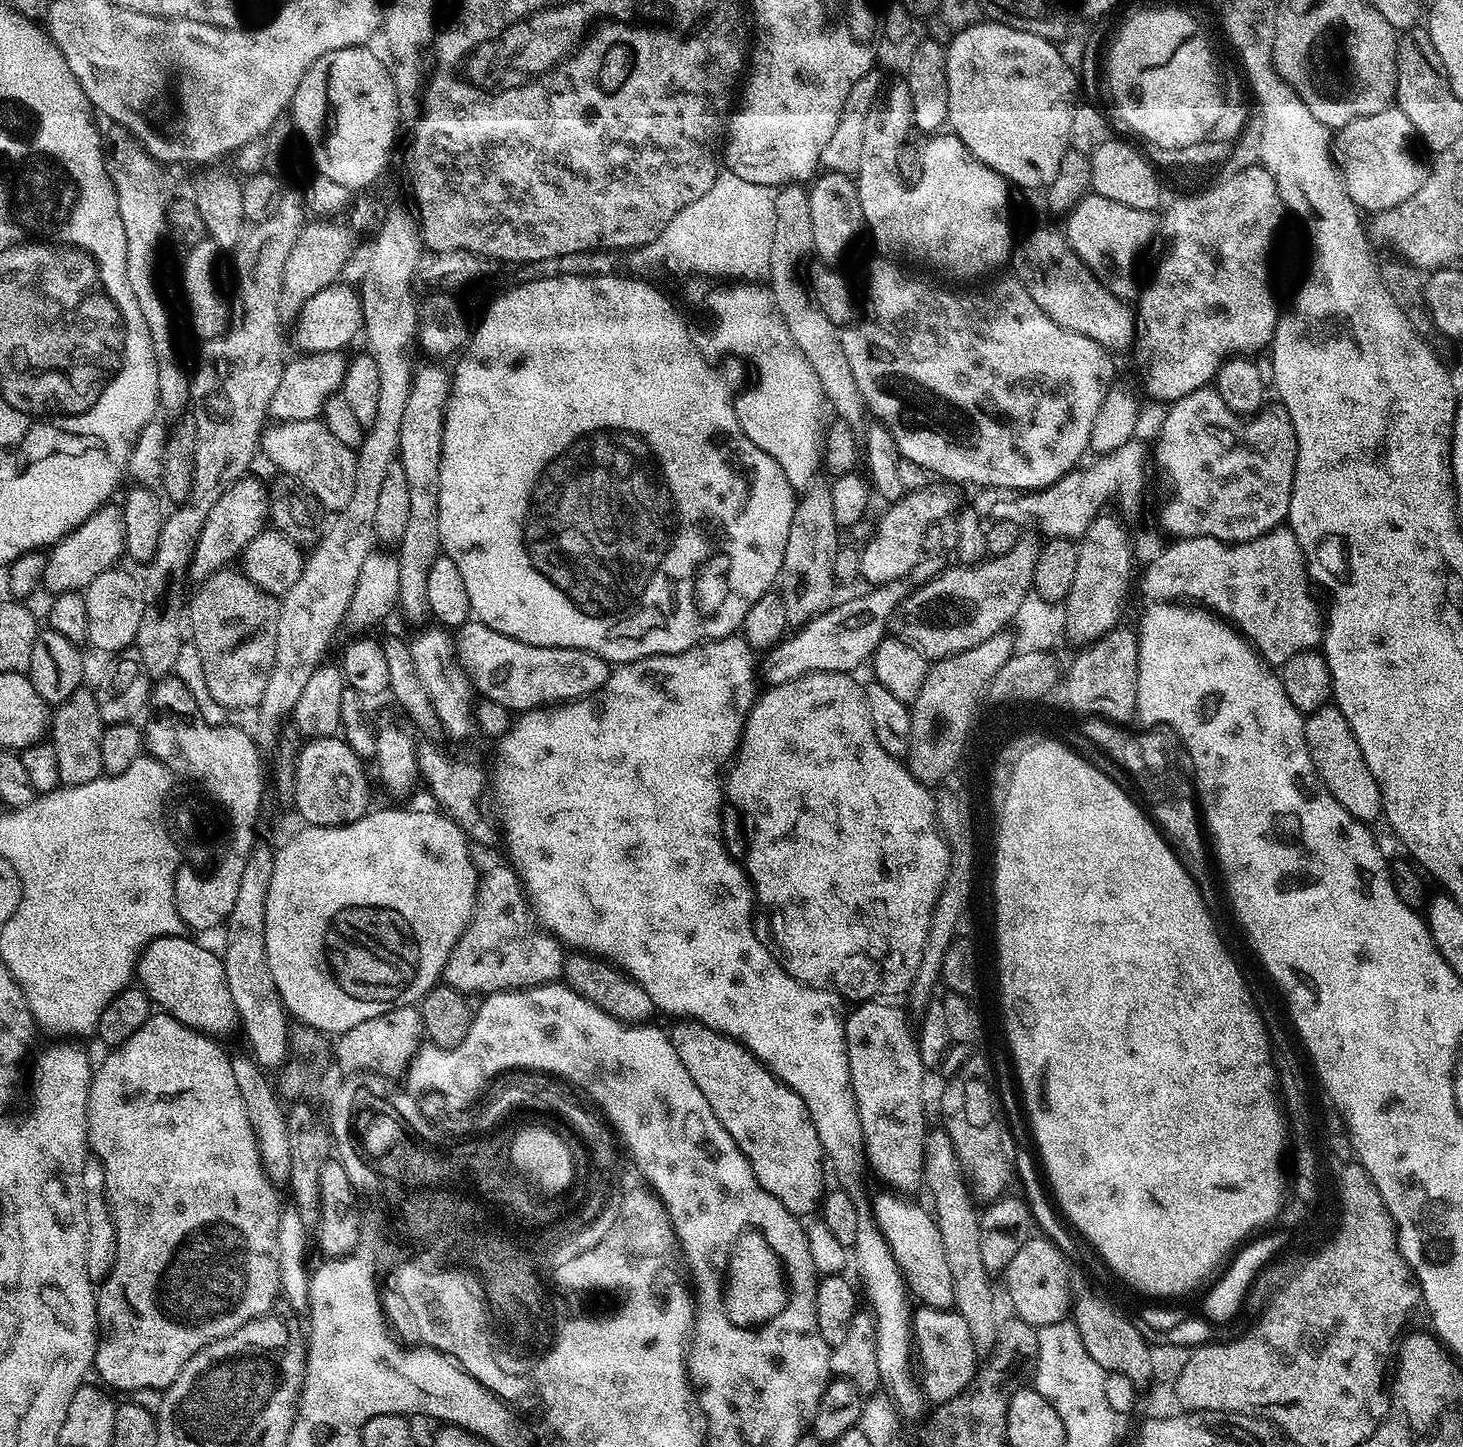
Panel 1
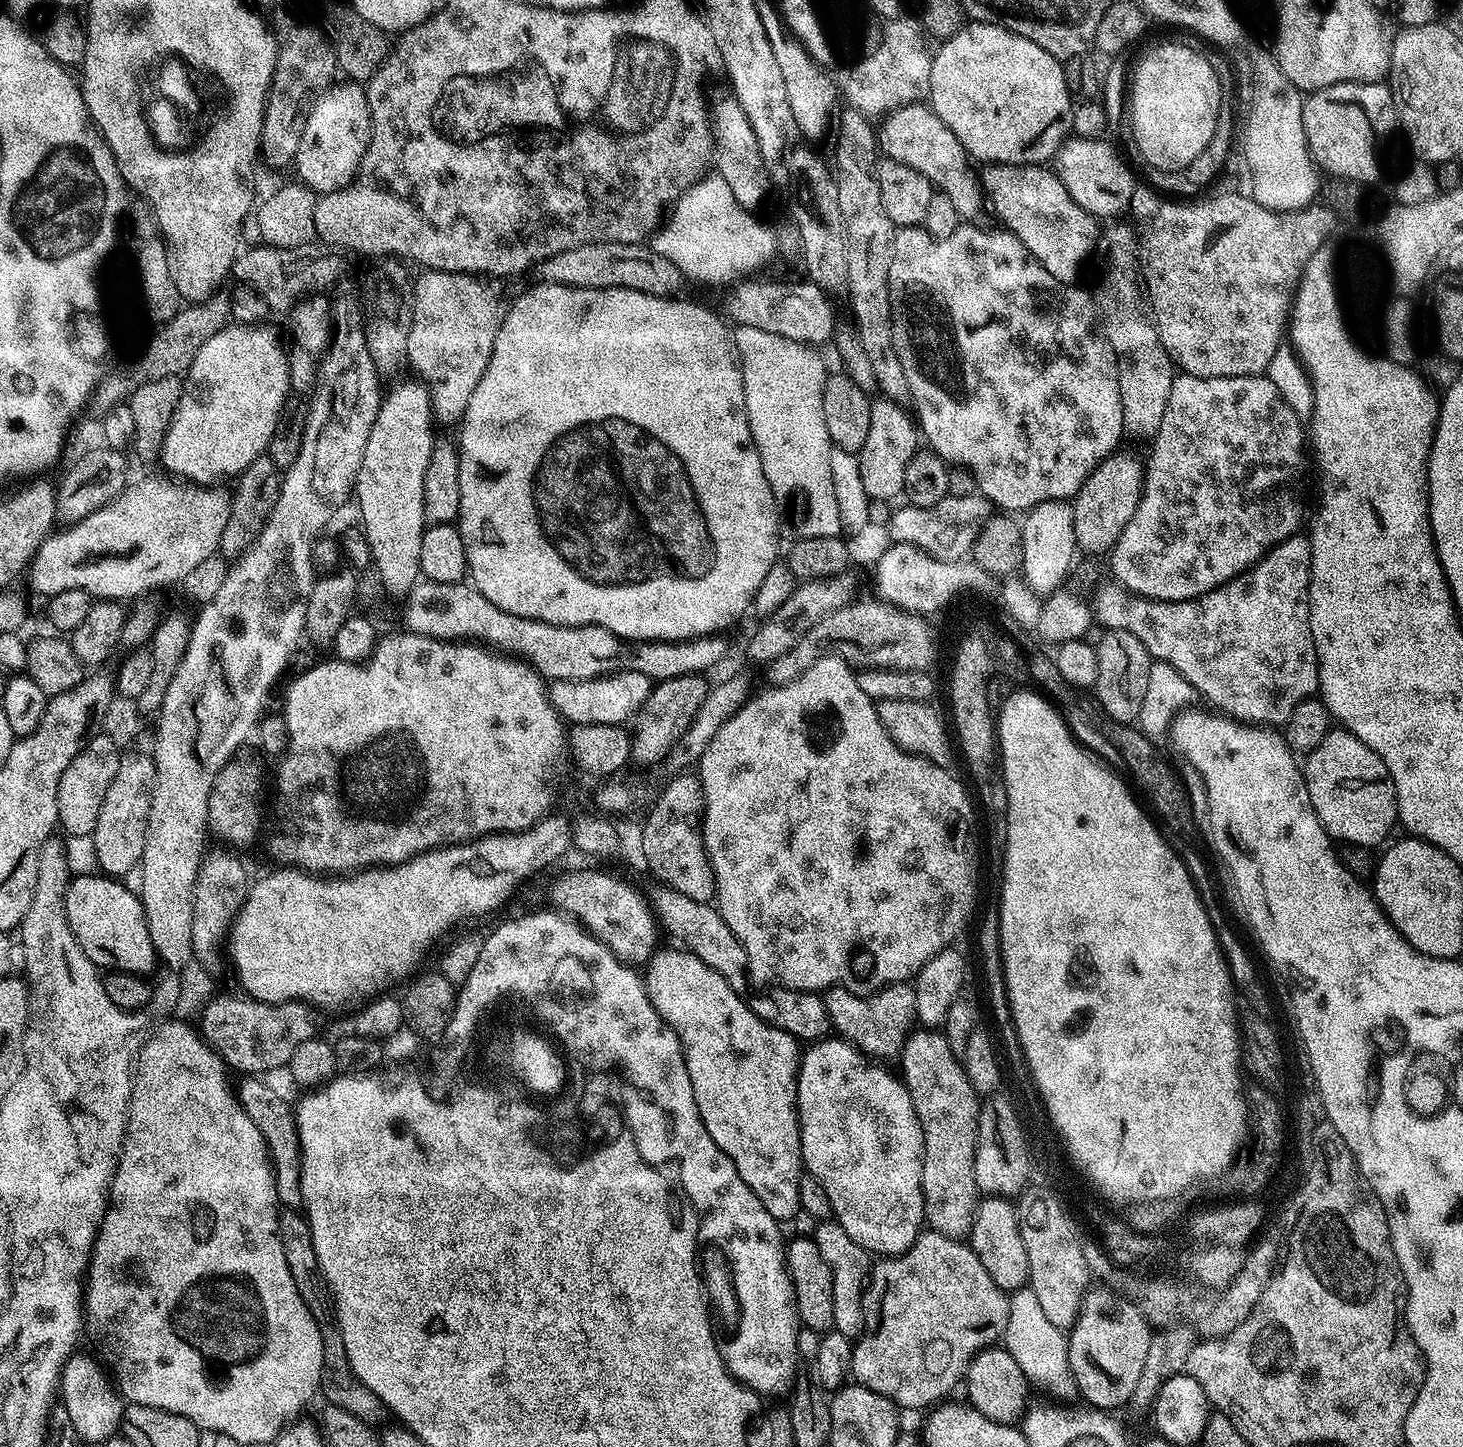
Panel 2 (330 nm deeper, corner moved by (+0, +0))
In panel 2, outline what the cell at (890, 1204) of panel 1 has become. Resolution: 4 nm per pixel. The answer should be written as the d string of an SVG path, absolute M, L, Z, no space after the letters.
M821 1038L815 1042L809 1043L803 1049L800 1057L800 1066L796 1074L796 1114L800 1122L800 1158L803 1167L806 1169L807 1175L813 1176L822 1186L822 1190L826 1190L826 1195L830 1198L830 1206L832 1207L832 1214L837 1224L842 1226L842 1230L846 1230L846 1234L850 1234L850 1238L854 1238L854 1242L858 1242L858 1246L862 1246L870 1254L875 1254L880 1258L887 1258L889 1256L899 1256L916 1240L920 1235L922 1229L925 1227L926 1221L924 1219L924 1191L922 1190L922 1166L924 1165L924 1135L922 1134L922 1126L918 1122L918 1114L914 1110L914 1102L908 1093L908 1085L904 1083L899 1075L891 1076L886 1069L883 1068L883 1063L877 1062L875 1059L864 1055L860 1049L848 1043L843 1038Z

